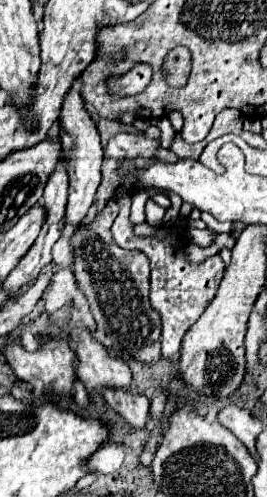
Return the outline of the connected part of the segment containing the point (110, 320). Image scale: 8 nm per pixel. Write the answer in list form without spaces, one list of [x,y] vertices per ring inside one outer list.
[[[111,200],[101,214],[91,218],[73,232],[75,264],[73,272],[81,292],[91,304],[95,322],[111,334],[111,348],[125,358],[155,364],[161,358],[161,318],[149,304],[149,260],[139,250],[123,250],[111,234],[111,224],[119,214],[119,206]]]

